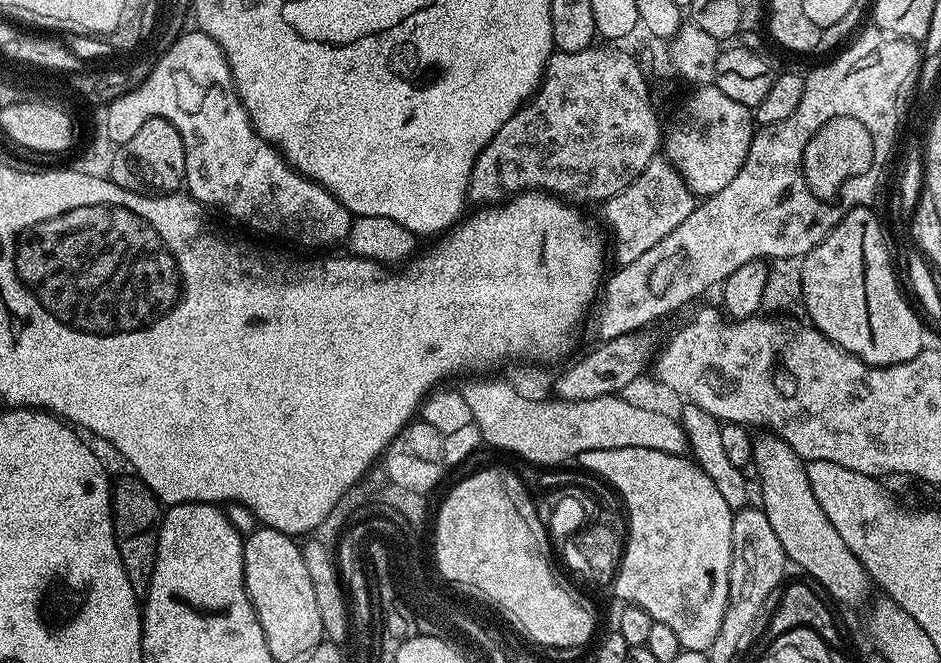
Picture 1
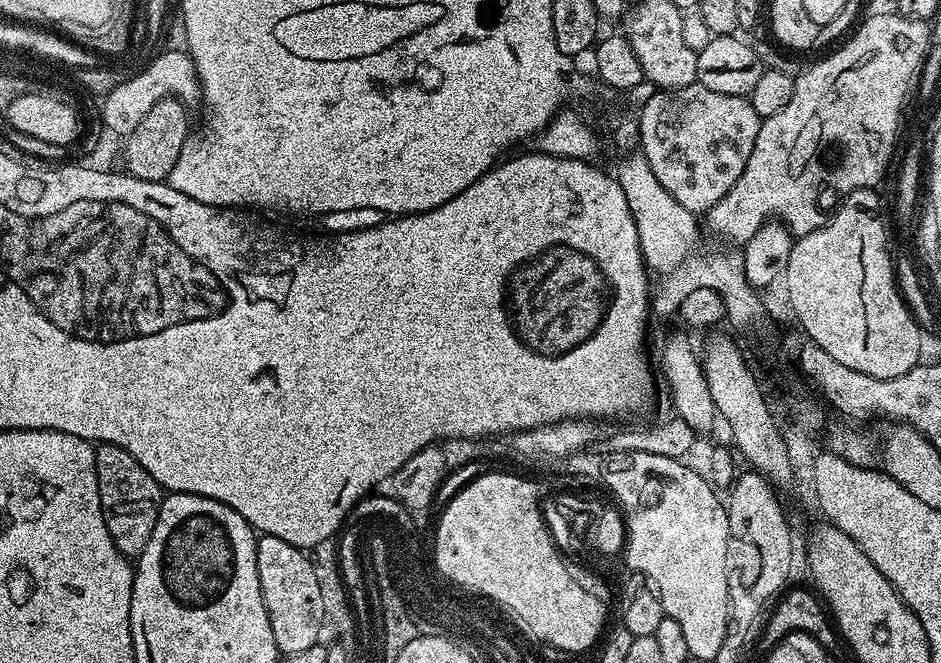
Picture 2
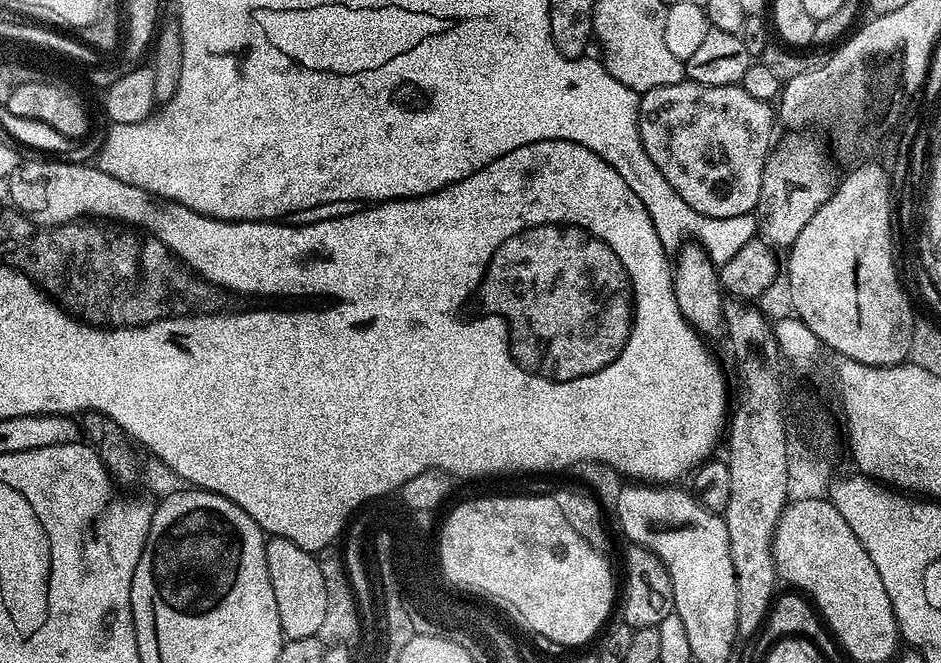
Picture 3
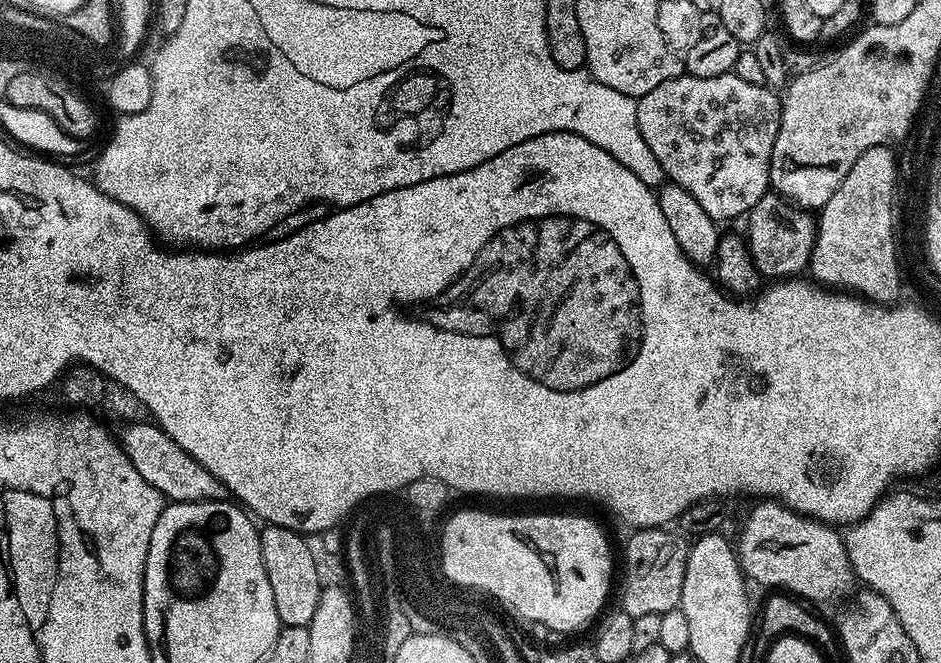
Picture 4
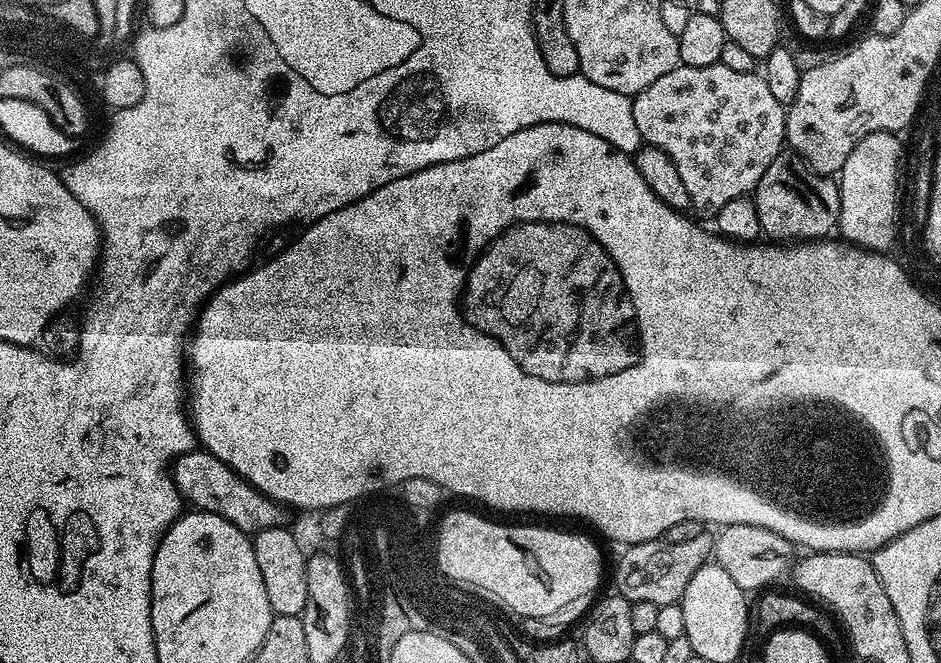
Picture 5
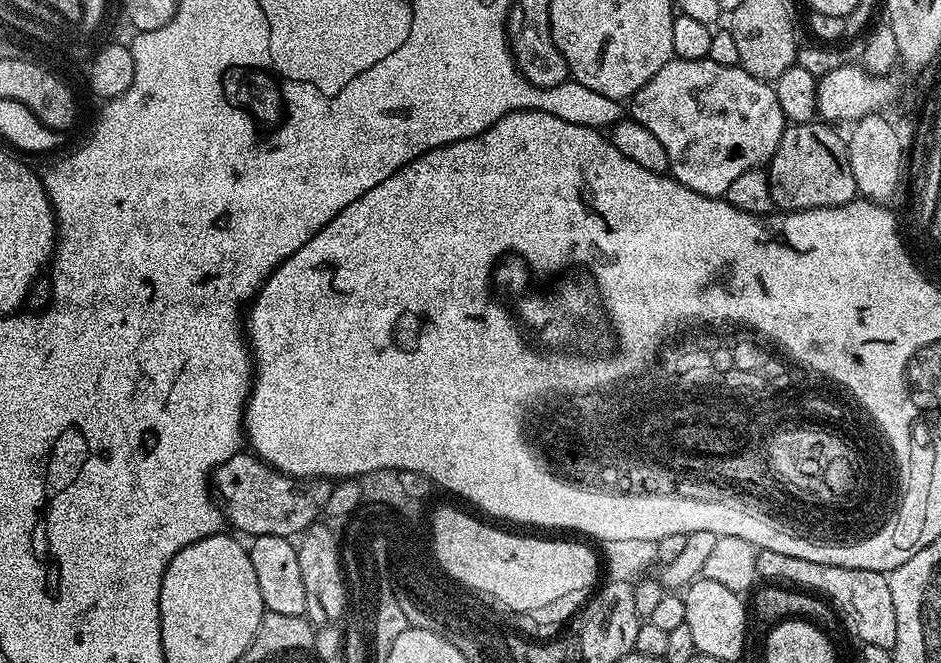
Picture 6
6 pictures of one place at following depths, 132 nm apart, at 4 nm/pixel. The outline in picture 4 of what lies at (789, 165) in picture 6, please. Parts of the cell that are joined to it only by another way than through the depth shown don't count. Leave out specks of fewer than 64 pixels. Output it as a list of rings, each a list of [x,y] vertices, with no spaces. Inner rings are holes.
[[[769,190],[749,210],[746,223],[748,232],[746,239],[752,252],[752,260],[761,277],[769,281],[787,280],[801,275],[800,272],[809,267],[812,262],[812,251],[816,245],[816,220],[811,211],[797,208],[787,200]]]

